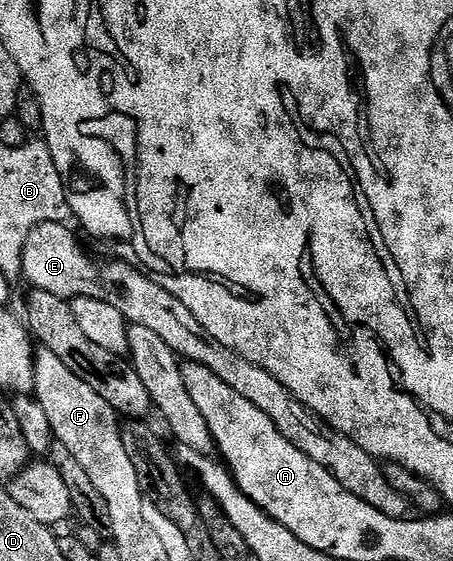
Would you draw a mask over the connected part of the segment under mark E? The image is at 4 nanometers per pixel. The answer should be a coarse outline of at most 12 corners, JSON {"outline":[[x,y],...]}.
{"outline":[[37,227],[30,288],[115,305],[211,369],[355,497],[403,519],[378,460],[267,369],[227,349],[152,274]]}

